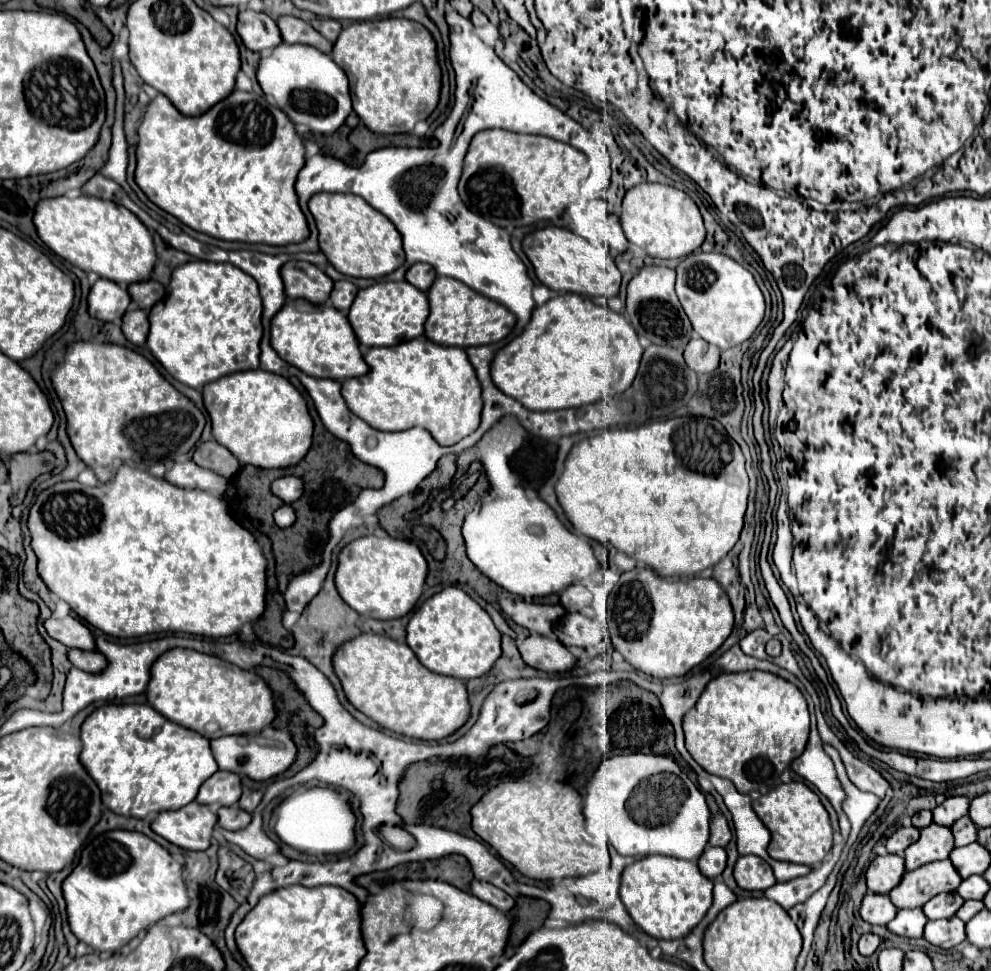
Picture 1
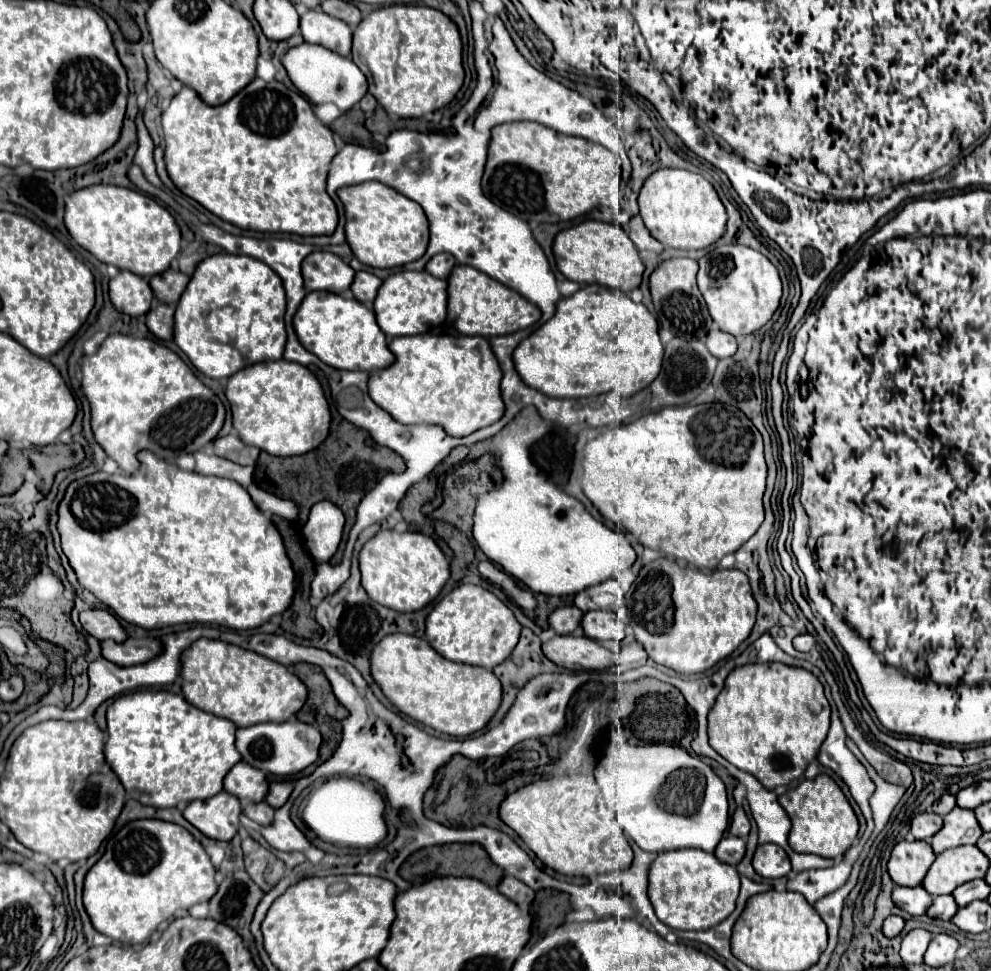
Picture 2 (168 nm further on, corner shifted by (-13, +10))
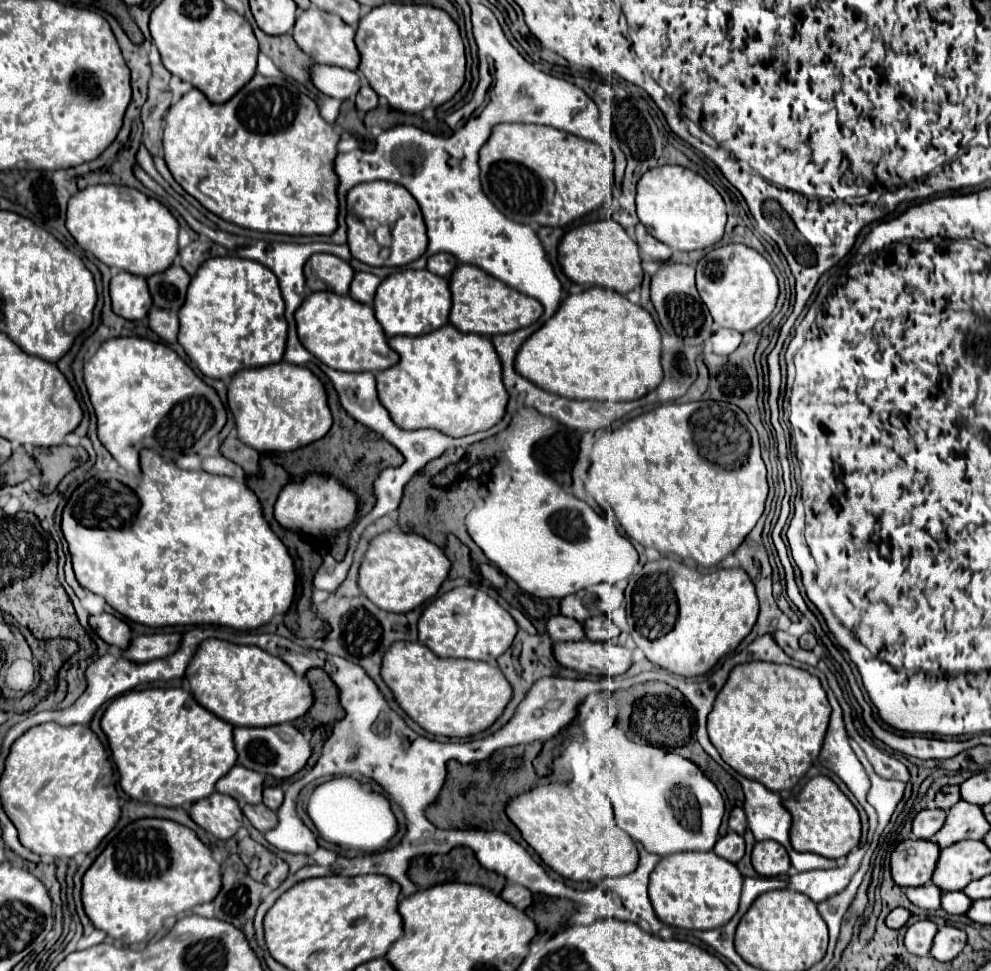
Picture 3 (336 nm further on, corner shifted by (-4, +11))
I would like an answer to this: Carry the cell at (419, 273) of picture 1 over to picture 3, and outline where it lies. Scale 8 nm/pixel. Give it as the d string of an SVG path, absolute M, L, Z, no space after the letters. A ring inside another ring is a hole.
M437 253L437 255L433 255L429 259L427 269L431 273L437 273L439 277L449 277L457 265L459 265L459 261L457 261L455 255L451 255L451 253Z

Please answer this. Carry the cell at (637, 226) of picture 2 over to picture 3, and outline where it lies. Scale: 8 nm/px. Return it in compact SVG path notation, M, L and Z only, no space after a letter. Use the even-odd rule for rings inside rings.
M641 223L637 225L637 243L639 243L639 249L643 253L647 253L647 255L651 255L651 257L655 257L659 261L667 261L671 257L671 247L657 241L655 237L651 237Z

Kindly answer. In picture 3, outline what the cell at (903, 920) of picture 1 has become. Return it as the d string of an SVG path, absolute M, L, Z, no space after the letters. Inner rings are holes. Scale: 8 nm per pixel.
M953 891L953 893L945 893L941 899L941 907L949 913L949 915L963 915L969 911L971 907L971 899L963 893L963 891Z

